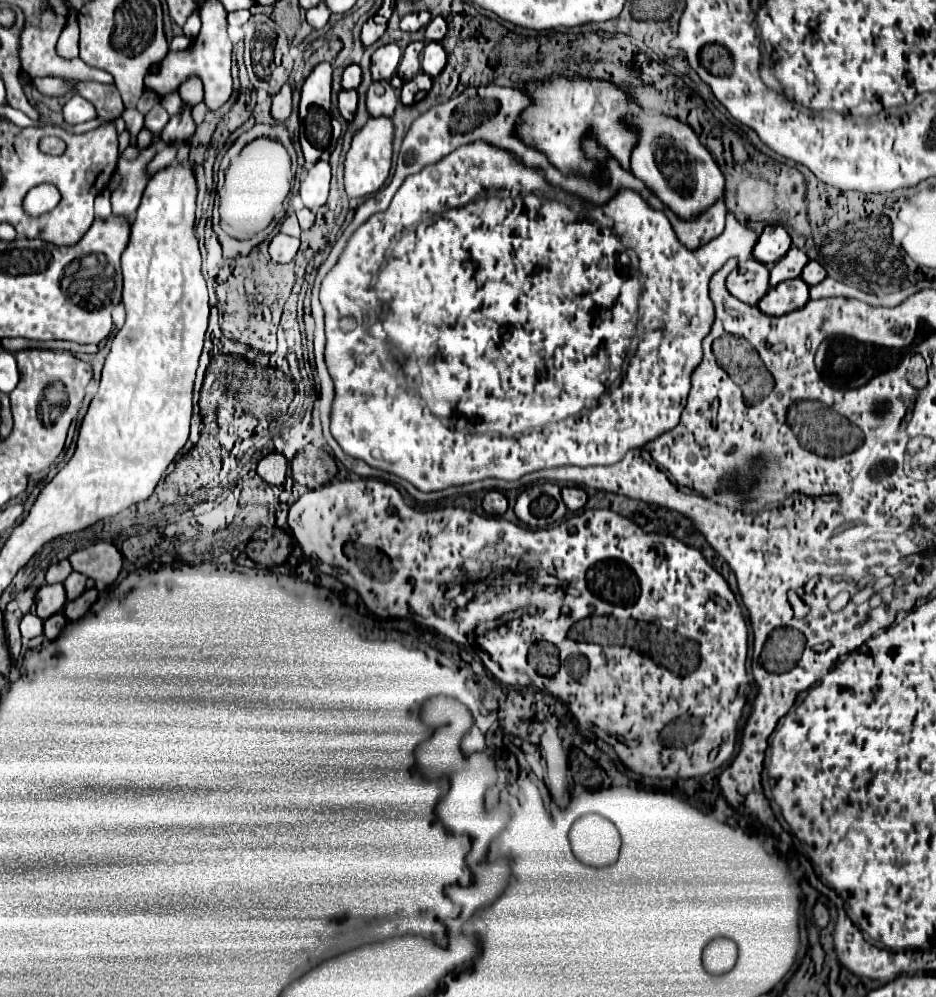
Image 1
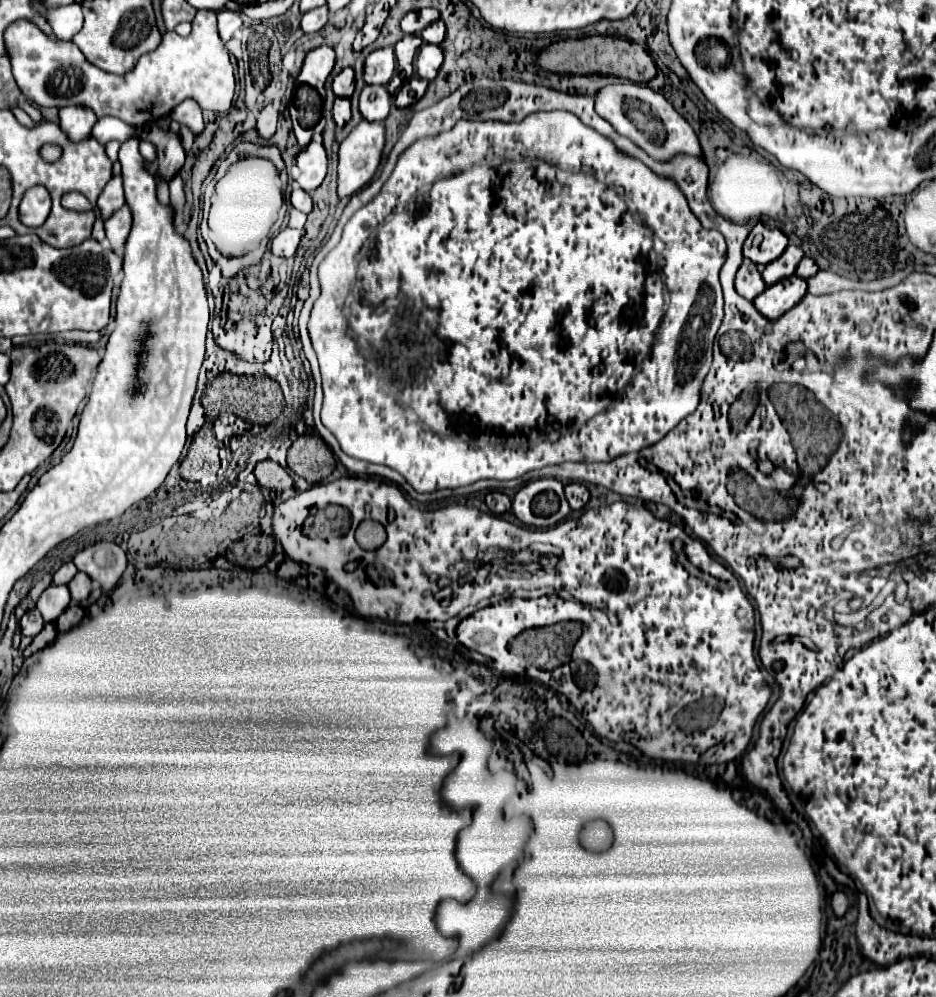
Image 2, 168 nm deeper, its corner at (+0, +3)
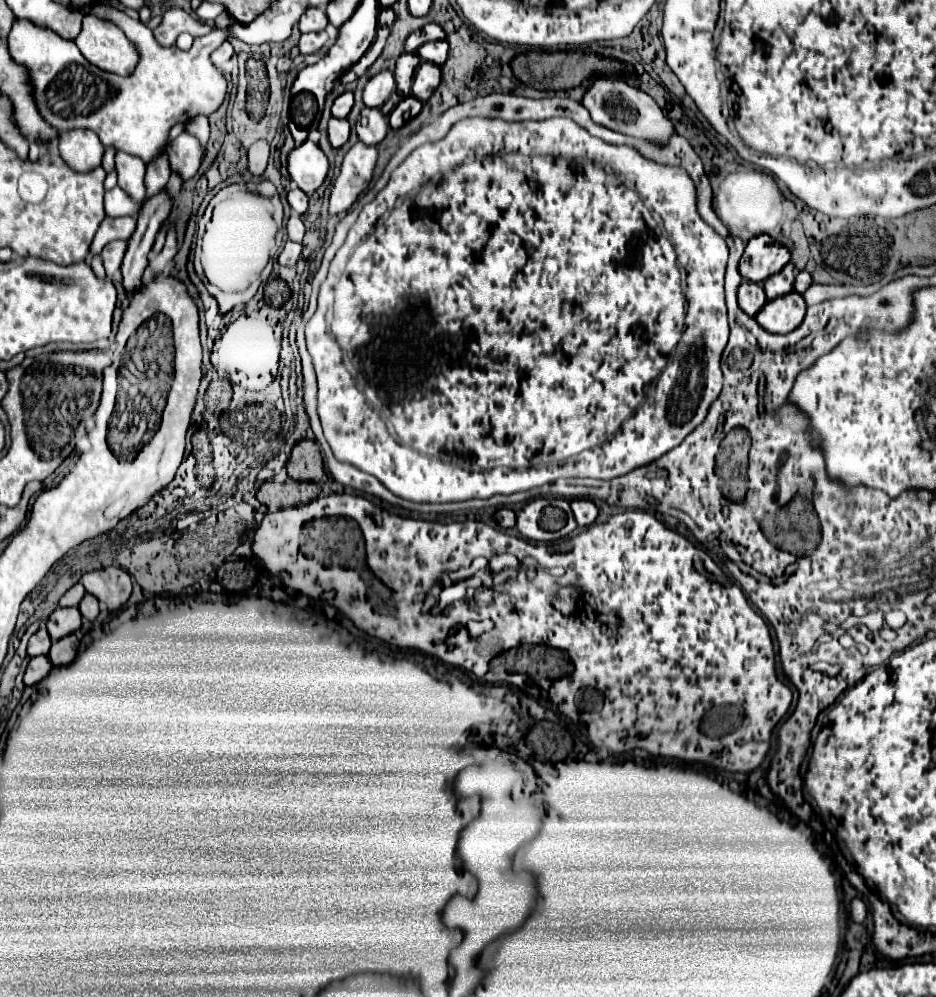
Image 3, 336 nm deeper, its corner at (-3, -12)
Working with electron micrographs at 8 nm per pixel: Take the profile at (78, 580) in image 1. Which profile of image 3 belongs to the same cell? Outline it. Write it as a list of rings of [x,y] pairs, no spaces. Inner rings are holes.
[[[85,594],[83,600],[79,602],[79,610],[83,614],[83,618],[87,620],[95,620],[99,614],[99,600],[93,594]]]

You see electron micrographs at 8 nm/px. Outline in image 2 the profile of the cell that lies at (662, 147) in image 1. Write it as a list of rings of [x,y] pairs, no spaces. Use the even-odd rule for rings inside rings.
[[[618,83],[598,89],[594,109],[604,117],[620,135],[630,137],[636,145],[648,151],[654,159],[668,161],[678,151],[688,155],[702,155],[698,137],[686,119],[654,89],[638,83]]]

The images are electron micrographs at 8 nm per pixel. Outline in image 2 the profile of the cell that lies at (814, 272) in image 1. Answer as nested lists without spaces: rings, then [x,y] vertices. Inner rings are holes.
[[[804,257],[804,259],[798,263],[798,267],[796,267],[796,275],[802,277],[802,279],[812,277],[816,271],[818,271],[818,265],[814,263],[814,259],[808,259],[808,257]]]

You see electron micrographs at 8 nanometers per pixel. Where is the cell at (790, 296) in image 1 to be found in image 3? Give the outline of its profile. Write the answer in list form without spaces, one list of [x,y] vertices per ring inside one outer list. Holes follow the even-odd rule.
[[[789,292],[781,298],[769,300],[765,308],[755,316],[755,320],[771,334],[793,332],[805,316],[805,300],[797,292]]]

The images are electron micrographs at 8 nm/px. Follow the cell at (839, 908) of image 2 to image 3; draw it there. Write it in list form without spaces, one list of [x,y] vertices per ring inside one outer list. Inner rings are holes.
[[[853,898],[853,902],[851,902],[851,920],[861,924],[865,918],[867,918],[867,906],[865,906],[865,902],[861,898]]]

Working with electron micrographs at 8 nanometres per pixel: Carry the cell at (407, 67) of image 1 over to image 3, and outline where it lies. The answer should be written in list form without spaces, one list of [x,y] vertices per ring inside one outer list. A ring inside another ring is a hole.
[[[401,54],[395,66],[395,82],[397,82],[397,92],[403,96],[411,94],[411,82],[413,82],[413,74],[419,66],[421,58],[417,54]]]

